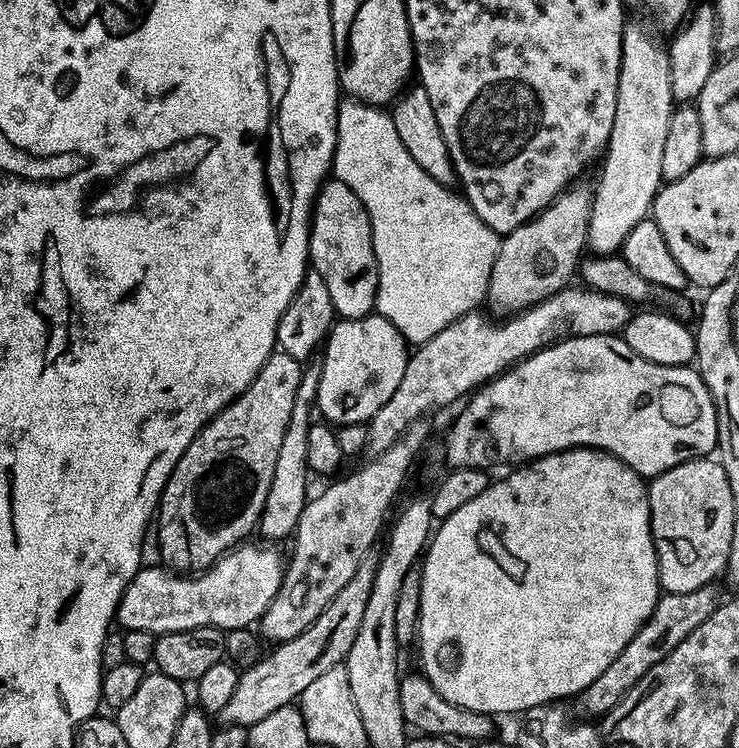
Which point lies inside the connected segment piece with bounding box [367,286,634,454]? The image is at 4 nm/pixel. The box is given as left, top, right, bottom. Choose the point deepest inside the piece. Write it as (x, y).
(474, 349)

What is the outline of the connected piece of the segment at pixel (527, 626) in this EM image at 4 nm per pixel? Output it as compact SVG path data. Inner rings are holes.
M568 448L549 456L539 456L527 466L509 471L505 480L493 479L478 498L466 502L459 510L454 510L450 518L439 521L430 537L430 543L422 556L420 581L422 582L422 602L420 603L420 627L418 629L418 649L424 663L423 675L450 702L475 712L517 712L523 714L539 704L563 701L563 696L575 697L583 692L590 682L622 654L626 642L638 634L638 630L650 618L654 606L659 602L662 589L656 551L652 541L650 526L650 506L645 477L639 476L630 466L626 466L616 456L601 452L598 448Z

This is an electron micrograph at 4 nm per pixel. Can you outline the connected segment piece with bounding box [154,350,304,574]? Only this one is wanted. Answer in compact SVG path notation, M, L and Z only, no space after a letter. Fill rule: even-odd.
M273 351L258 370L254 382L208 423L190 442L182 458L178 458L160 495L158 515L154 520L154 536L156 532L156 544L160 547L159 563L163 567L177 574L205 572L221 556L245 543L252 531L257 531L303 374L301 361L290 358L285 352Z

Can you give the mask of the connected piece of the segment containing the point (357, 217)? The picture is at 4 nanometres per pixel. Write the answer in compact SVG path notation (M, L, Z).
M329 179L316 195L316 203L312 209L312 229L308 231L308 259L311 271L322 274L326 287L330 290L330 298L337 310L343 309L344 304L360 304L363 300L375 301L378 286L378 262L374 254L374 238L370 218L366 214L366 206L341 180Z

